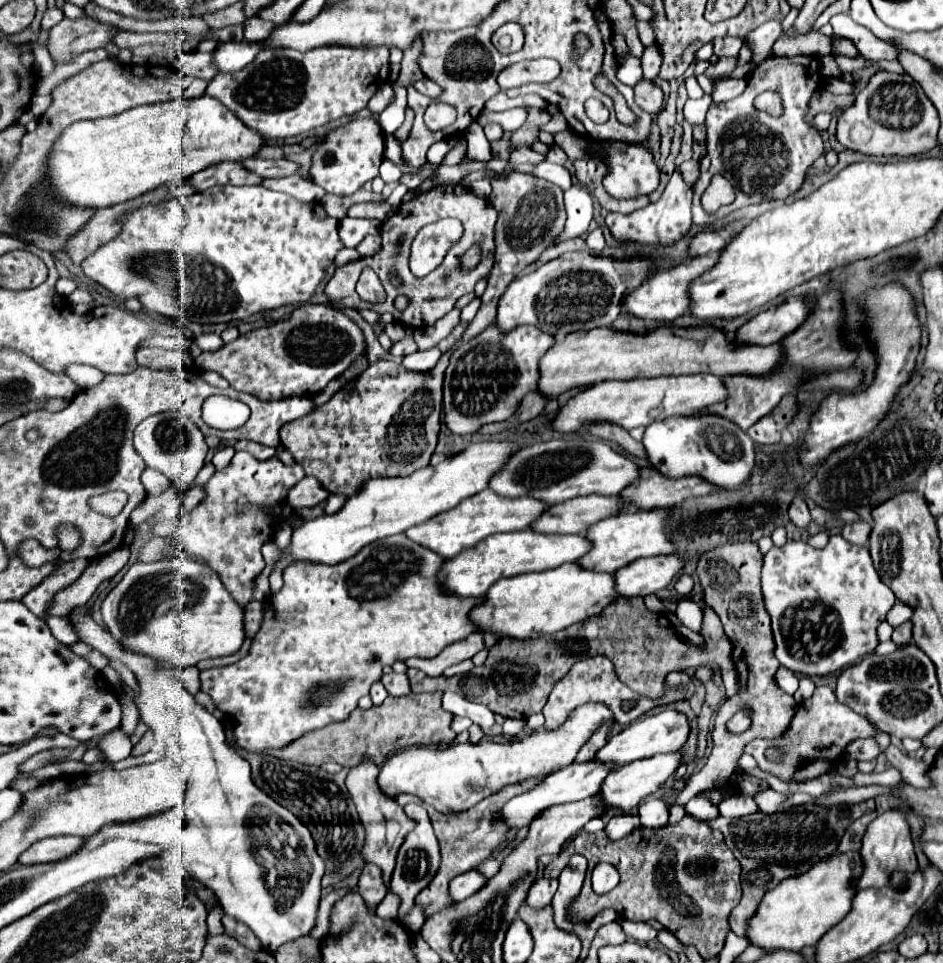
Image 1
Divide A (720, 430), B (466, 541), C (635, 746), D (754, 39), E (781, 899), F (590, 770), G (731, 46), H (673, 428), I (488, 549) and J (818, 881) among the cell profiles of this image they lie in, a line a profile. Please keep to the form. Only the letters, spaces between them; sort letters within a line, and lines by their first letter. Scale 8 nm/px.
A H
B
C
D
E J
F
G
I

